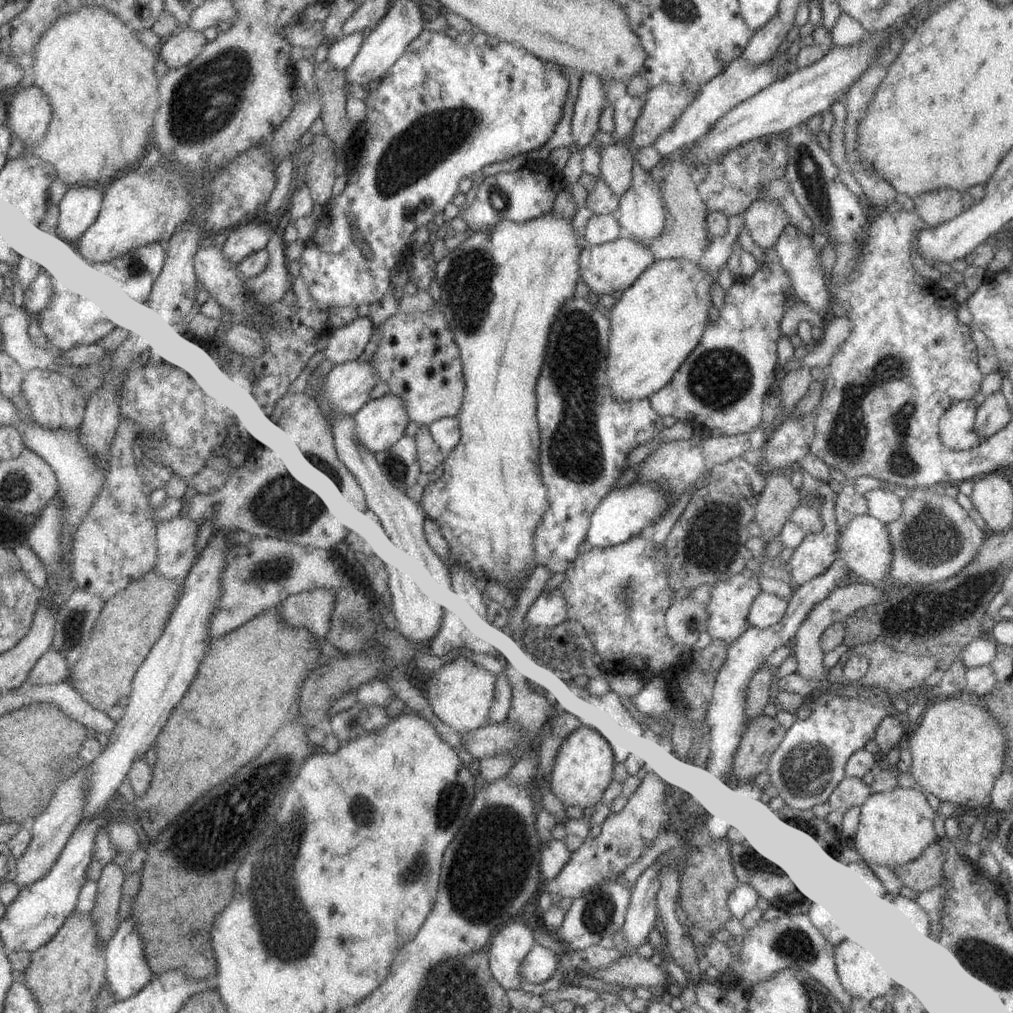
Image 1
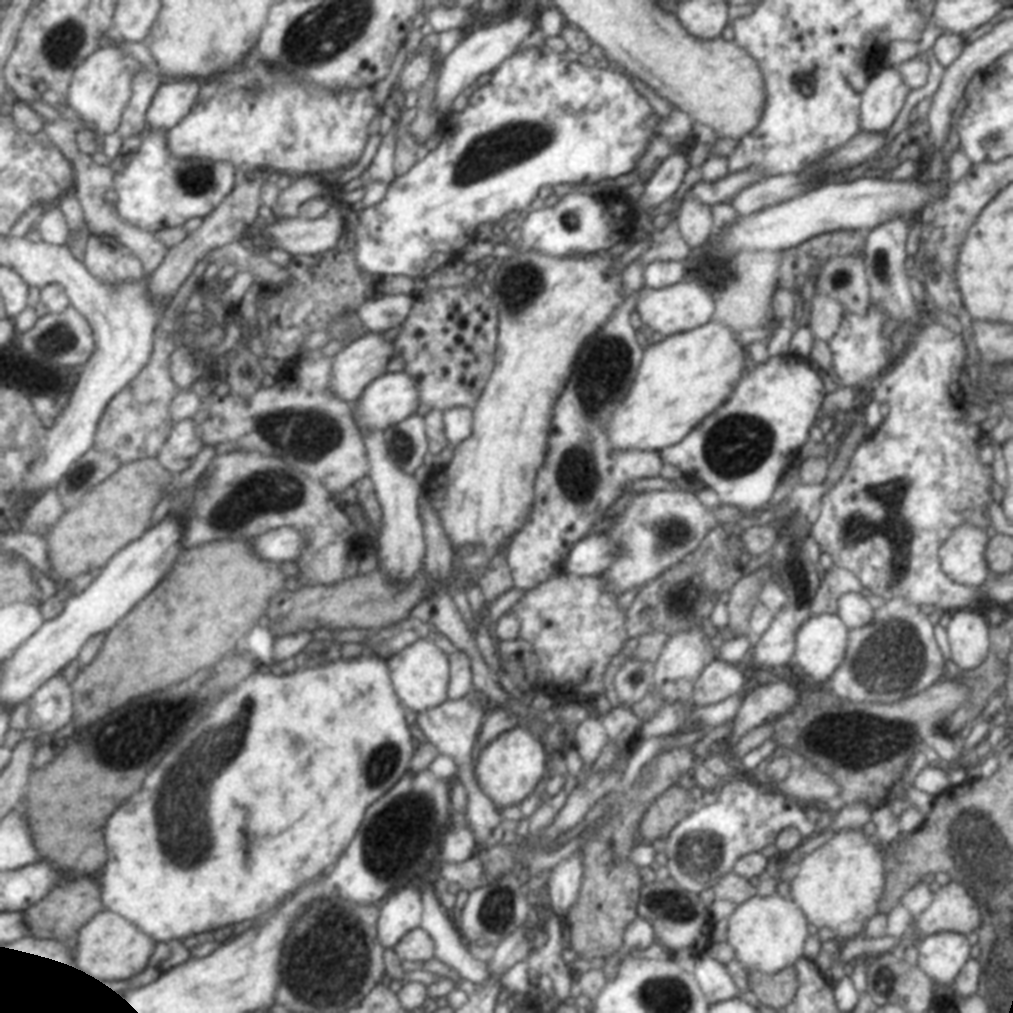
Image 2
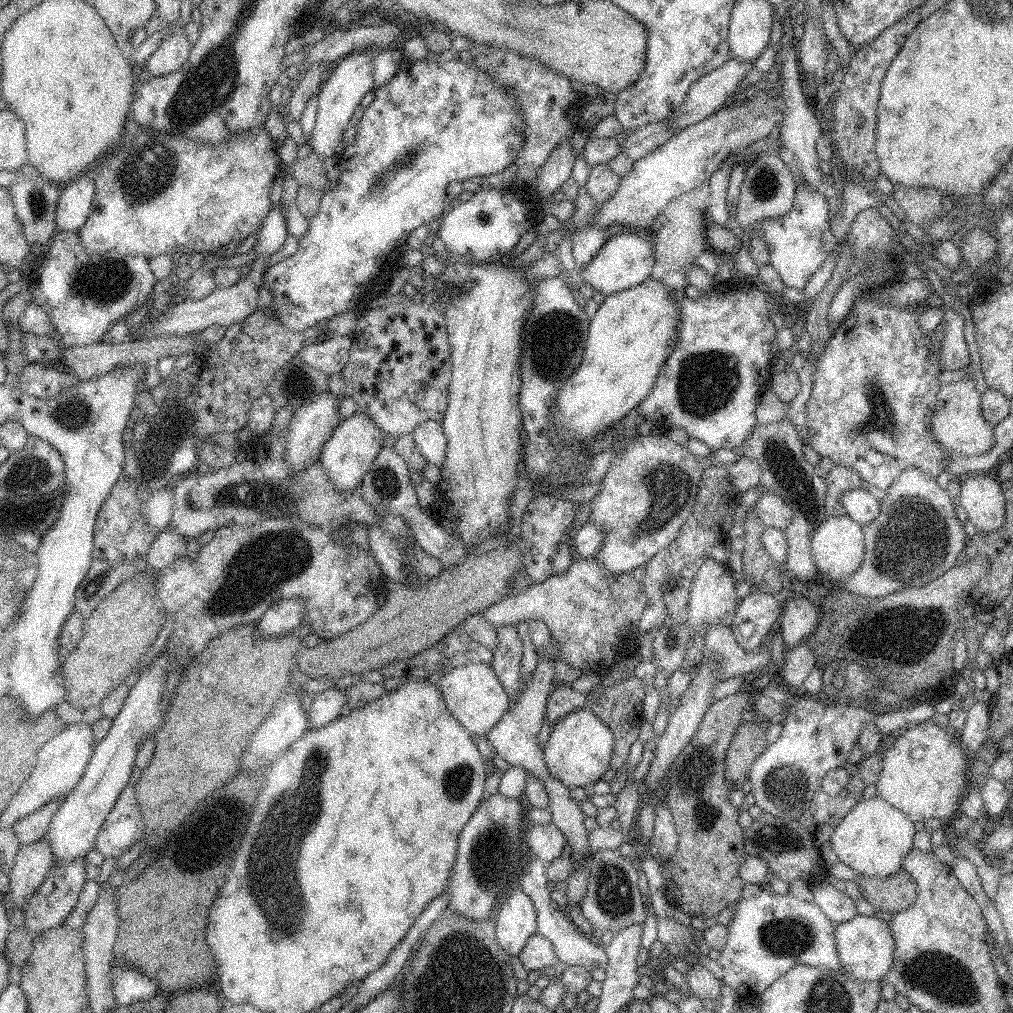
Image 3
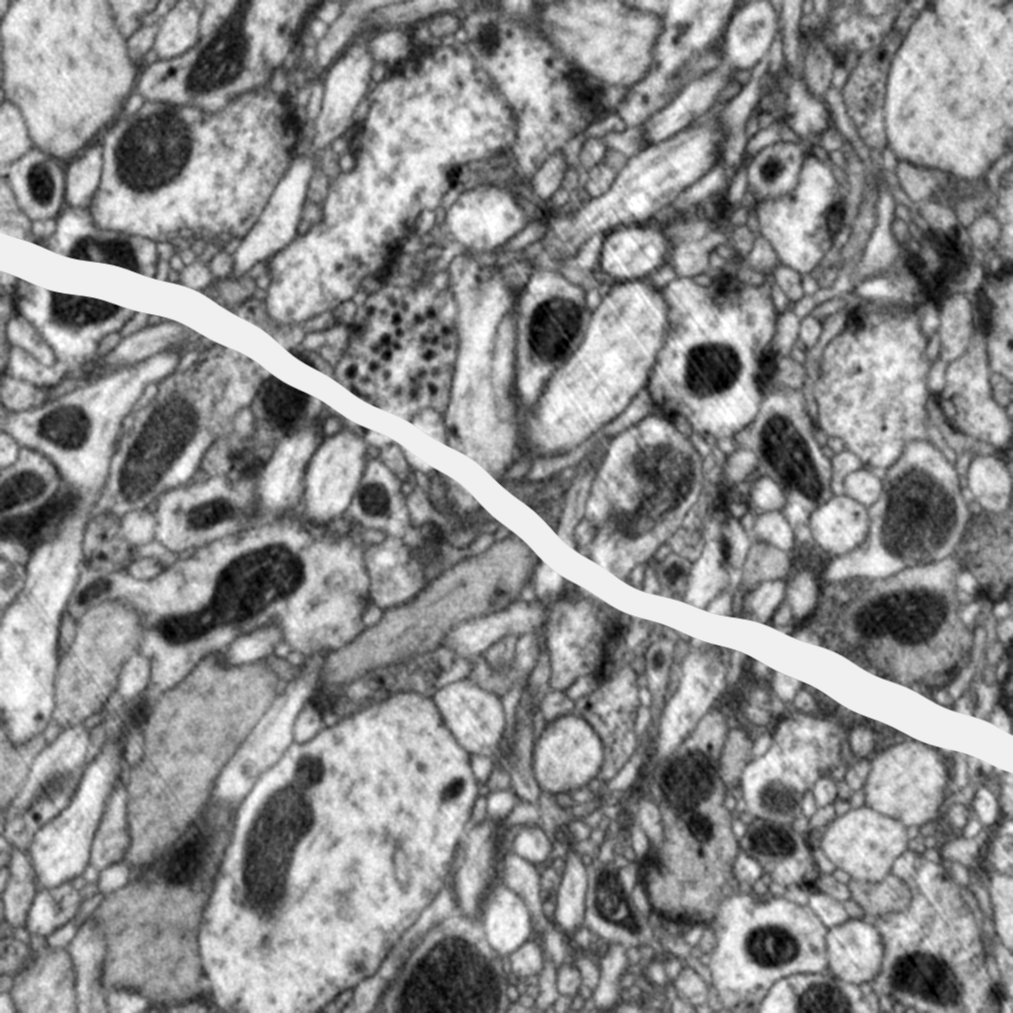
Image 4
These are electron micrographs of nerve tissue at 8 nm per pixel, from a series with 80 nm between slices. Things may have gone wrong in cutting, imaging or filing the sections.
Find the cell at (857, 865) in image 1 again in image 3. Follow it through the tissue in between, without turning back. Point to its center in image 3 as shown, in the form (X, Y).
(839, 909)

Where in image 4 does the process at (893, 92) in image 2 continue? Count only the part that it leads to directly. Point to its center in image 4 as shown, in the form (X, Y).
(752, 28)

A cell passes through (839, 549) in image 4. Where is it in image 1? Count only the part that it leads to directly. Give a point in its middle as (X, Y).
(864, 545)

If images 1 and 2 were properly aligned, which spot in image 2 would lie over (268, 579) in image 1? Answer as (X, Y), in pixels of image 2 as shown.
(269, 501)

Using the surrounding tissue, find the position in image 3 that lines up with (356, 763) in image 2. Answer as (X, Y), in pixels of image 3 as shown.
(434, 795)

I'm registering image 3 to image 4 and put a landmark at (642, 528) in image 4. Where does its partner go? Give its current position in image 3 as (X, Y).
(635, 540)

